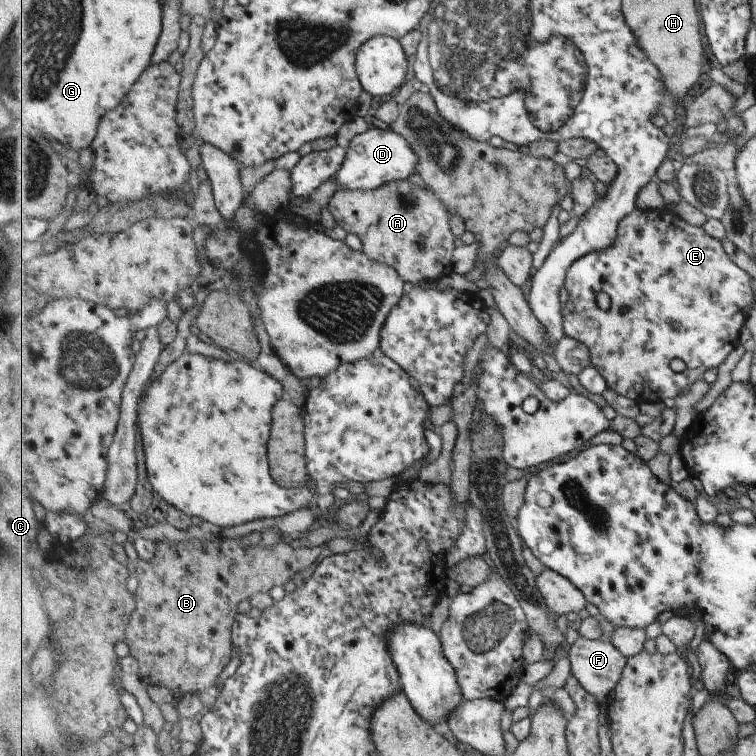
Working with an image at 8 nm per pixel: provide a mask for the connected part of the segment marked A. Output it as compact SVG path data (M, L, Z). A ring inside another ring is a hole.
M409 179L391 181L371 190L337 189L330 200L329 210L343 230L361 238L364 244L363 251L371 260L395 268L409 286L437 281L446 274L445 270L449 266L454 266L453 255L458 247L458 240L449 226L451 212L434 191L419 188Z

